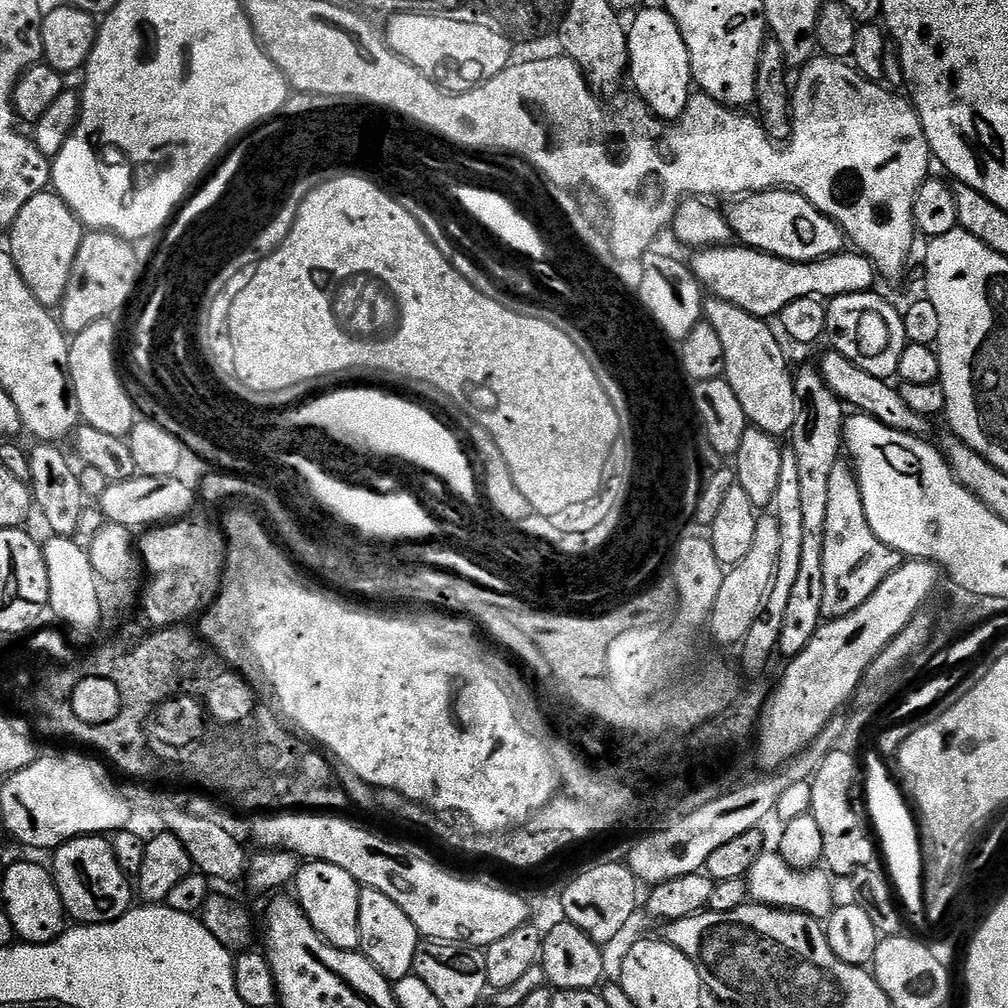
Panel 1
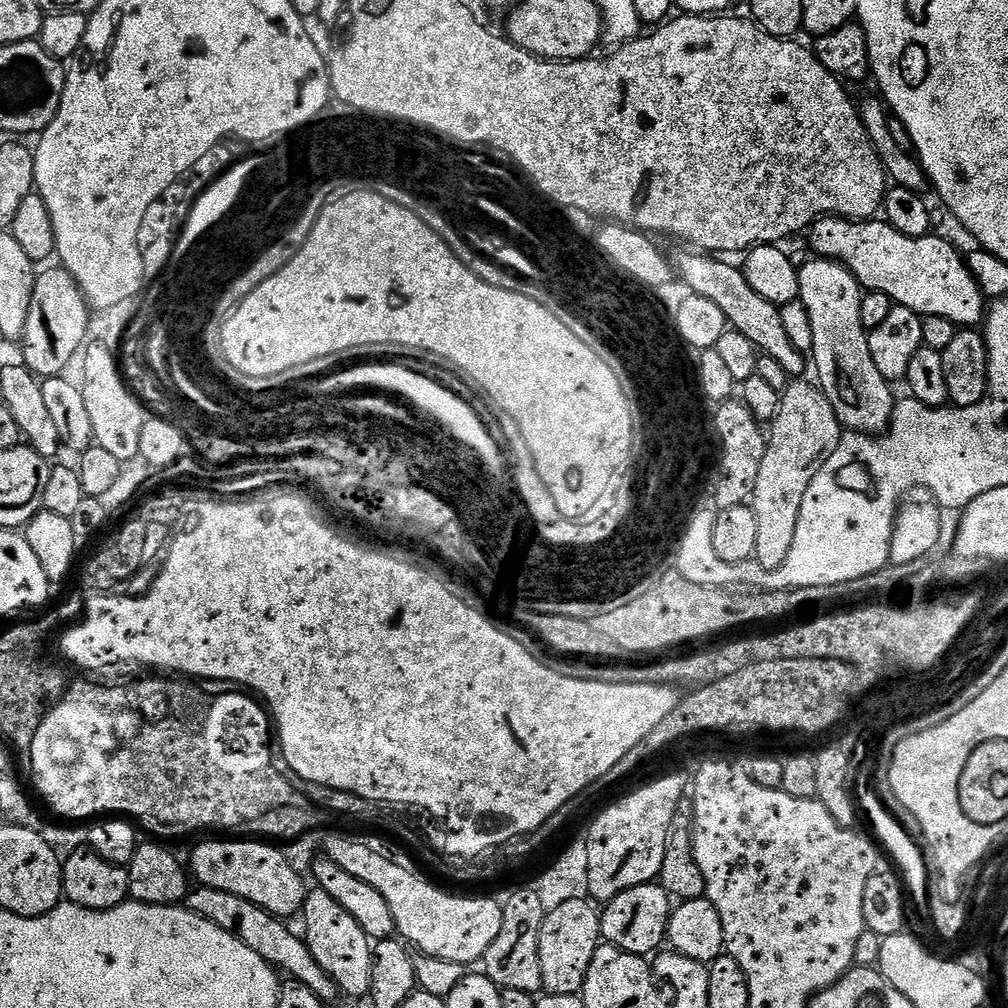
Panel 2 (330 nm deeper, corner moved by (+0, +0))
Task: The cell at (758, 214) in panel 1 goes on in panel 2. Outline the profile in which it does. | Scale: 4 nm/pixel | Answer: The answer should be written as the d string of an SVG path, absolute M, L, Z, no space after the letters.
M826 216L812 225L810 235L812 248L816 251L813 253L817 257L835 260L837 264L844 265L848 273L860 283L861 289L888 295L893 305L909 308L921 318L941 316L957 326L976 326L986 315L986 297L969 274L965 257L959 256L954 245L939 240L936 234L906 238L880 218L853 222L839 216Z

